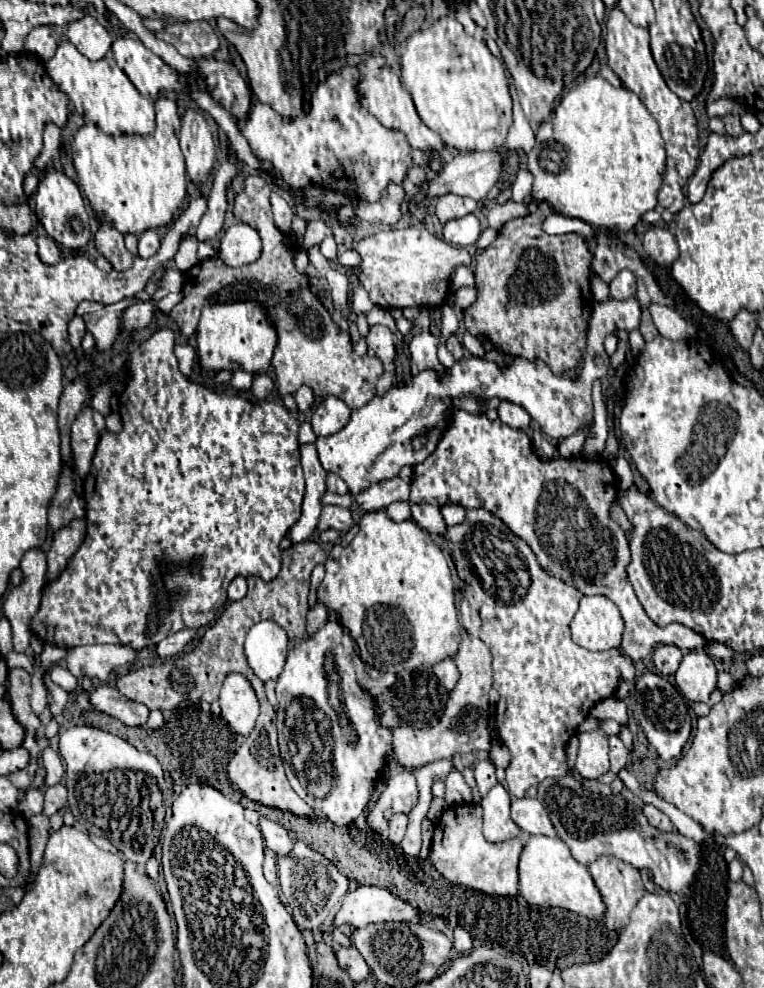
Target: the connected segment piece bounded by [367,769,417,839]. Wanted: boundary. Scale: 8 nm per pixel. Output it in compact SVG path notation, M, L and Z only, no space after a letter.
M403 769L389 777L373 809L367 811L367 827L383 839L387 837L389 821L397 813L409 813L417 805L417 785L411 771Z

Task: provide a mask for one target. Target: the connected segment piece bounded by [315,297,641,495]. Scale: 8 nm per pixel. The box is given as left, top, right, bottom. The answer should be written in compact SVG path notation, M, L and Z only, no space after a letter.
M635 297L627 301L607 299L603 303L595 303L587 331L583 371L575 381L555 377L555 373L541 359L527 361L523 357L515 357L515 361L505 367L499 367L495 361L469 357L457 361L443 373L425 369L417 373L407 385L393 385L385 395L375 395L367 405L355 409L351 413L351 421L339 433L319 437L315 441L319 461L325 471L335 473L343 481L347 481L351 495L359 495L375 483L397 477L401 467L415 467L423 463L437 449L439 439L445 435L451 423L451 413L455 409L453 399L467 395L475 397L481 403L493 397L517 403L531 415L533 421L539 423L543 433L555 439L569 437L581 427L589 429L593 419L591 385L595 379L605 375L609 367L609 355L603 349L603 341L619 327L637 329L639 321L641 305Z

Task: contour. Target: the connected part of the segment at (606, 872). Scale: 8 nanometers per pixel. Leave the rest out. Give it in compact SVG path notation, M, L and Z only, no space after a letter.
M601 855L589 865L589 873L607 903L607 927L621 929L627 925L631 909L643 897L645 887L641 873L613 855Z

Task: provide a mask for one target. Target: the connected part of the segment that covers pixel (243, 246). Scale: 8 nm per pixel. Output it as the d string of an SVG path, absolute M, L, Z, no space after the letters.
M247 223L231 225L219 245L219 257L231 265L241 267L257 261L261 255L261 237Z

